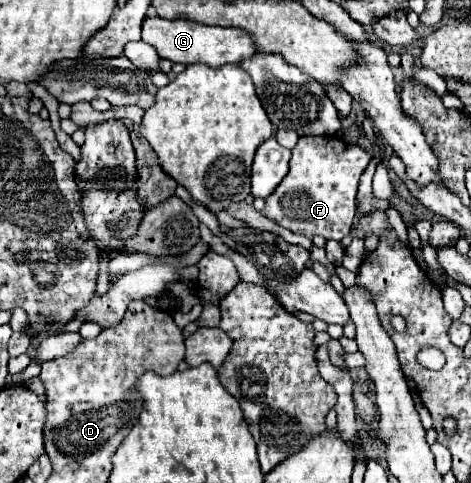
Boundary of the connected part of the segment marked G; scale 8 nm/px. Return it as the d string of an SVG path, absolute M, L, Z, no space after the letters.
M145 17L143 21L143 41L153 45L161 59L169 59L173 63L205 63L211 67L221 67L227 63L241 63L243 59L255 53L255 43L251 35L235 27L217 27L217 25L201 25L189 19L161 19L161 17Z

